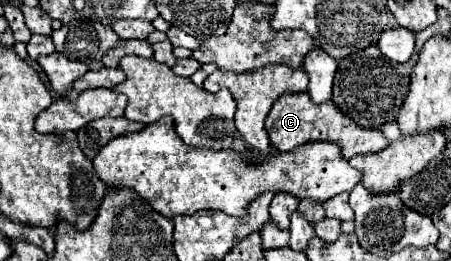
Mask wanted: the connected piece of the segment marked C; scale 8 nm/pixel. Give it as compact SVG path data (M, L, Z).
M307 91L281 93L265 119L265 129L269 133L271 143L277 147L277 151L291 151L297 145L307 141L335 141L335 143L341 143L343 155L351 159L357 153L373 153L389 145L381 129L365 129L357 125L353 119L343 115L343 111L339 111L339 107L333 101L325 101L319 105L313 103Z

